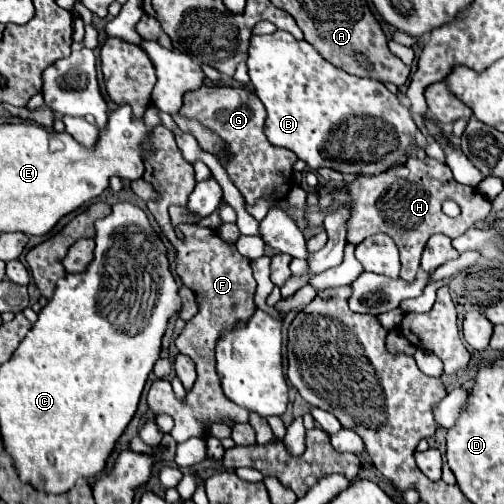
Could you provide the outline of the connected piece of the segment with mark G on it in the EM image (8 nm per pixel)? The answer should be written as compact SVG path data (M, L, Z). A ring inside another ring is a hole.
M203 85L197 91L189 91L183 97L183 107L179 109L187 119L201 119L209 131L221 137L225 143L225 151L229 151L229 163L223 159L219 163L227 171L233 185L241 191L247 205L257 203L257 199L273 199L281 201L287 197L291 189L291 175L297 157L293 151L285 147L273 147L269 139L265 139L263 123L265 123L265 105L259 101L255 93L245 87L219 87L219 85Z

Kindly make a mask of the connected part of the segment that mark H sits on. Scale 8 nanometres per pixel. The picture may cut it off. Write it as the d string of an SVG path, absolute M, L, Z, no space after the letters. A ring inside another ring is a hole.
M411 157L403 165L395 165L381 175L357 175L351 183L333 193L331 203L323 211L333 213L339 205L349 207L351 219L345 225L347 243L359 245L367 235L387 233L397 243L401 253L401 279L409 283L419 271L421 251L431 235L443 233L455 239L491 213L491 203L477 189L457 183L445 163L439 163L435 159L419 161L417 157ZM447 199L459 205L459 217L443 215L441 205Z

